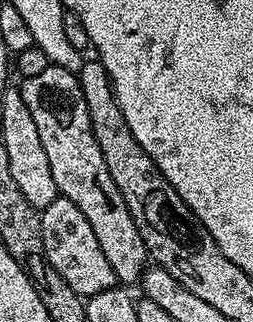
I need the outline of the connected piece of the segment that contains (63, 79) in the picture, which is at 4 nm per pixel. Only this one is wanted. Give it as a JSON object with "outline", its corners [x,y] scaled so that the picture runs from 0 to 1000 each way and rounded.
{"outline":[[[194,199],[154,233],[95,242],[75,273],[186,469],[229,602],[281,618],[328,655],[466,876],[494,891],[538,888],[581,832],[565,730],[549,730],[549,705],[534,705],[534,680],[518,680],[518,655],[486,630],[486,606],[470,606],[470,581],[455,581],[455,556],[423,531],[423,494],[407,494],[407,469],[391,469],[391,444],[360,407],[360,357],[344,345],[344,307],[328,307],[316,236]]]}

